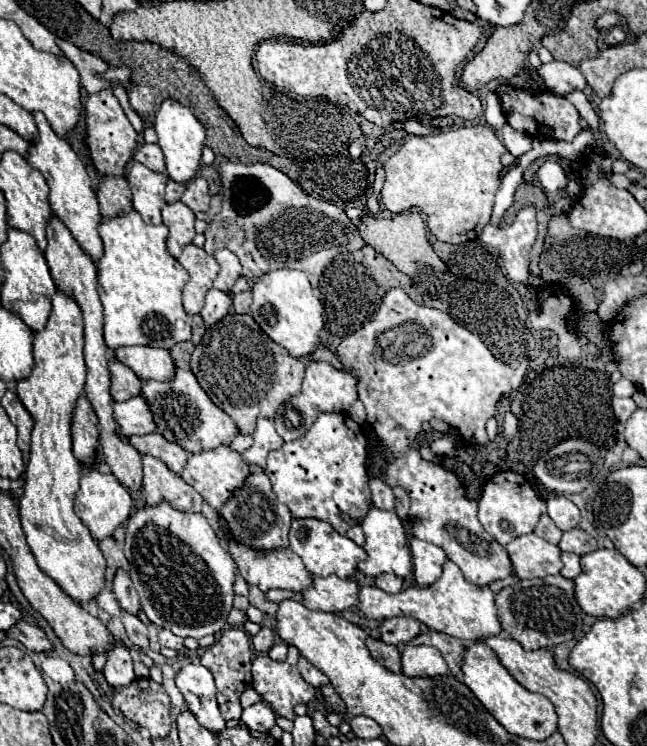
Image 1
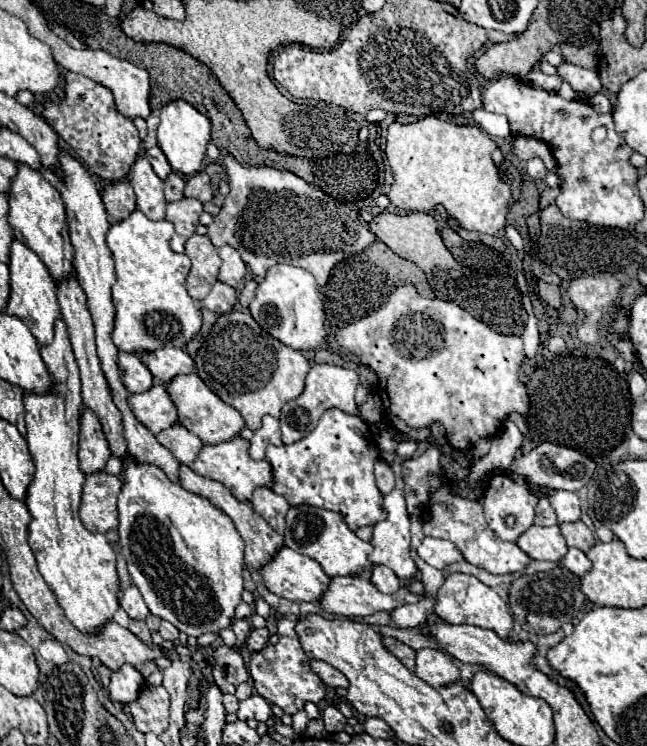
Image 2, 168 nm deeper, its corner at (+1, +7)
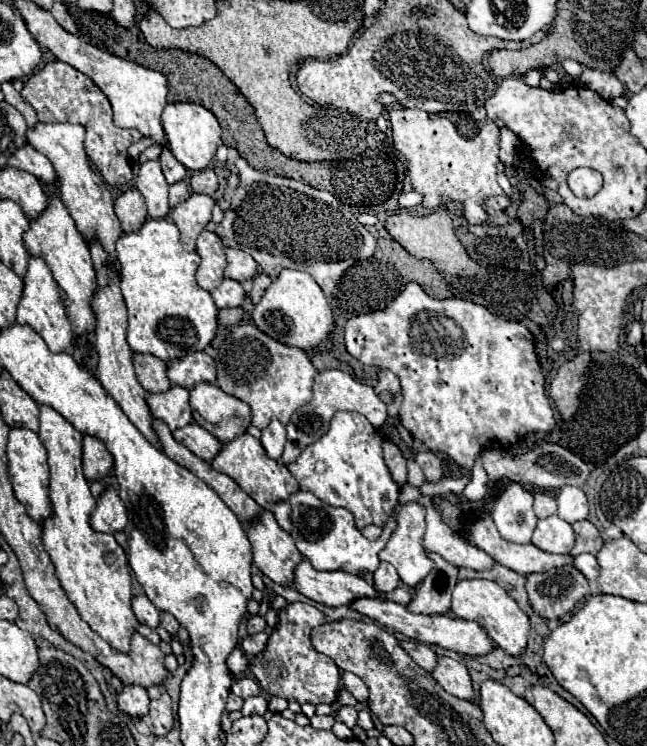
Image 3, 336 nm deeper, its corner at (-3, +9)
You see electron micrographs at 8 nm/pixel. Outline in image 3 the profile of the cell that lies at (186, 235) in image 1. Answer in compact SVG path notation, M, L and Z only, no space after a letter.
M191 194L183 204L171 208L171 220L181 232L181 244L187 252L195 250L197 236L205 230L211 220L215 200L207 194Z

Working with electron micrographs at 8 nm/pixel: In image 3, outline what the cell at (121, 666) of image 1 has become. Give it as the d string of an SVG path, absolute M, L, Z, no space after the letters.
M123 686L123 690L117 694L117 706L121 712L133 716L133 718L141 718L147 714L149 710L149 696L147 696L147 688L143 686Z

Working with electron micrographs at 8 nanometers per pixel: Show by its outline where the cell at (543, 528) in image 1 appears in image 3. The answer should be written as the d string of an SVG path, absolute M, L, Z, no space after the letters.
M535 494L535 514L539 518L549 518L549 516L557 514L555 498L551 498L547 494Z

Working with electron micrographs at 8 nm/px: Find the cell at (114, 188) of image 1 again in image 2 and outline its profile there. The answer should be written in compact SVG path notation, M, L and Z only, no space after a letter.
M115 182L103 192L103 204L109 214L111 224L123 222L131 216L131 212L137 208L135 204L135 192L129 182Z

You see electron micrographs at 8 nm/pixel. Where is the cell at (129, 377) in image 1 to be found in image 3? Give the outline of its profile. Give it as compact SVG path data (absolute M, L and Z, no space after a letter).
M133 354L133 366L145 392L165 392L171 388L171 382L165 376L167 364L153 354Z

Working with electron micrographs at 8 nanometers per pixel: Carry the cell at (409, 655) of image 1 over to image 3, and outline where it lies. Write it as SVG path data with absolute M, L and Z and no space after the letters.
M441 656L431 674L433 674L433 678L439 682L439 686L445 692L449 692L449 694L453 694L457 698L471 700L473 686L471 686L471 678L469 678L467 666L463 662L447 658L447 656Z

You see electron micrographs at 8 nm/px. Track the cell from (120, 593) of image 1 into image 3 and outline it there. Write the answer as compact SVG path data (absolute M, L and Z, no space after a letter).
M145 594L133 596L133 612L141 624L147 624L149 628L157 628L159 624L159 610L149 602Z

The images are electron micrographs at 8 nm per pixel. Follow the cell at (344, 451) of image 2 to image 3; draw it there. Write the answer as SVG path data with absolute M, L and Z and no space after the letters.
M339 412L331 420L327 434L323 434L323 438L319 438L319 442L313 442L311 446L307 446L303 450L303 454L295 462L291 462L291 466L287 466L287 468L299 482L301 490L309 490L311 494L315 494L319 500L323 500L329 506L347 508L355 516L355 526L359 530L363 530L367 524L385 526L385 522L389 520L389 516L393 512L393 506L397 504L399 486L391 480L391 474L383 462L381 446L383 446L383 438L377 434L377 430L371 426L371 422L363 414Z

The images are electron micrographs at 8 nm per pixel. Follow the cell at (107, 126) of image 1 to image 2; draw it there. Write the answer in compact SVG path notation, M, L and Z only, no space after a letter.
M67 72L65 94L57 100L43 102L41 116L83 160L85 168L103 180L109 182L125 180L141 152L141 140L135 124L129 118L119 116L111 92L107 92L107 88L95 84L87 76Z

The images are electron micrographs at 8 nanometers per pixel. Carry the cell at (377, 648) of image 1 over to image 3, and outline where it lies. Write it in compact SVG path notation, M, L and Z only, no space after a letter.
M405 640L405 642L401 642L401 648L423 668L423 670L427 670L427 672L431 672L433 668L435 668L435 664L437 664L437 654L425 644L421 644L421 642L417 642L417 640Z

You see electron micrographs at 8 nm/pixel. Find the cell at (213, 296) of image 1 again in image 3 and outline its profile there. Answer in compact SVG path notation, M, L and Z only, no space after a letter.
M225 278L221 282L221 286L217 286L211 292L211 298L213 298L217 308L235 308L235 306L241 306L245 292L243 292L243 286L239 282Z

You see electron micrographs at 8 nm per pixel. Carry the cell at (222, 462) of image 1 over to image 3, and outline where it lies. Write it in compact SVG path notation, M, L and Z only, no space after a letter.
M247 432L239 438L235 438L233 442L223 444L223 450L219 450L219 454L211 460L211 466L215 470L227 474L229 478L233 478L263 508L269 508L271 504L275 504L279 500L289 500L289 496L299 490L299 484L291 476L291 472L281 462L269 458L265 454L261 442Z

